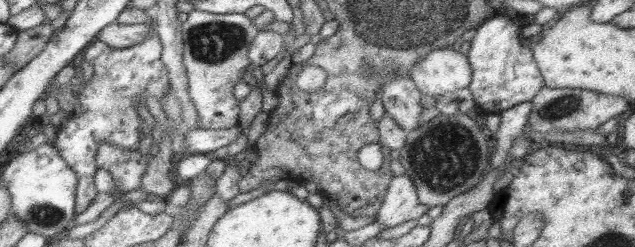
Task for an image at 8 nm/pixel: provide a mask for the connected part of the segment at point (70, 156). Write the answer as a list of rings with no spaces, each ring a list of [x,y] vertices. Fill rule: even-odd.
[[[152,18],[152,22],[148,22],[148,23],[152,25],[152,28],[149,30],[150,34],[148,34],[148,36],[146,36],[146,38],[144,38],[142,42],[138,42],[138,44],[134,44],[130,48],[112,49],[108,47],[108,45],[105,45],[104,43],[95,40],[91,45],[88,45],[88,48],[86,48],[86,50],[84,50],[85,60],[88,61],[93,66],[93,75],[88,80],[83,82],[83,86],[81,87],[80,91],[76,93],[79,102],[79,107],[83,108],[83,112],[70,114],[65,124],[63,124],[63,127],[57,129],[55,146],[54,146],[58,151],[57,155],[72,169],[72,172],[74,172],[74,174],[77,176],[76,192],[75,192],[75,214],[76,215],[79,212],[82,212],[84,209],[86,209],[88,203],[94,197],[96,197],[97,194],[96,189],[94,189],[94,183],[92,181],[92,177],[94,171],[97,169],[97,166],[95,165],[95,154],[96,154],[98,143],[110,143],[118,148],[128,149],[129,151],[138,149],[139,140],[140,140],[139,124],[142,122],[142,120],[140,119],[140,117],[138,117],[138,113],[136,113],[137,102],[134,102],[134,98],[138,96],[138,98],[140,98],[140,103],[143,103],[144,99],[148,96],[152,96],[160,101],[160,98],[162,98],[167,93],[167,90],[170,89],[169,80],[168,80],[168,71],[166,70],[166,67],[164,66],[164,64],[162,64],[161,61],[162,46],[160,40],[158,40],[158,36],[156,35],[156,29],[153,26],[153,18]]]

